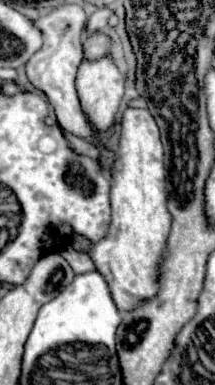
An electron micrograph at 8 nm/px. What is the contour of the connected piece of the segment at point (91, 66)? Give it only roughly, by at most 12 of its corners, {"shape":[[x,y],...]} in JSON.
{"shape":[[109,55],[83,59],[79,101],[101,133],[111,127],[125,79]]}

